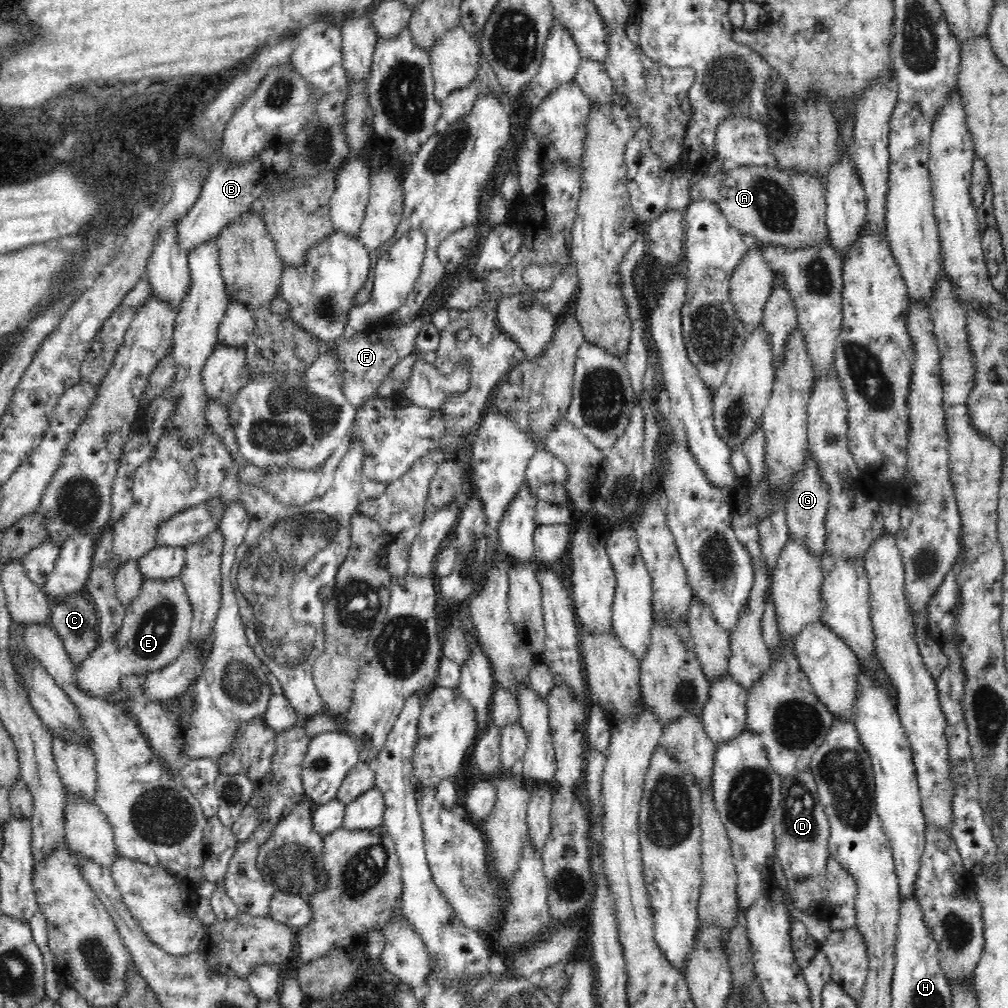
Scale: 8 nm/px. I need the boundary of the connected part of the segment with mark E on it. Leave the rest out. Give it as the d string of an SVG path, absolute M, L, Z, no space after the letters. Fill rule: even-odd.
M181 576L172 578L172 580L157 580L156 578L143 580L140 596L126 608L124 624L120 632L115 635L113 642L100 642L88 658L80 666L75 667L74 677L76 677L77 684L89 696L103 699L104 696L110 696L112 692L120 689L118 684L123 680L122 676L138 674L143 677L148 672L162 670L174 662L189 644L192 622L193 606L189 601Z

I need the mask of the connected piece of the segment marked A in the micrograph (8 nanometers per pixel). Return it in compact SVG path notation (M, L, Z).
M748 165L734 169L728 168L714 176L703 176L692 188L690 188L691 200L709 201L718 206L725 215L730 226L738 229L741 233L752 234L758 242L764 246L784 245L786 247L809 247L824 243L829 238L826 224L826 200L825 185L816 173L796 171L796 169L782 169L778 166L766 167Z

